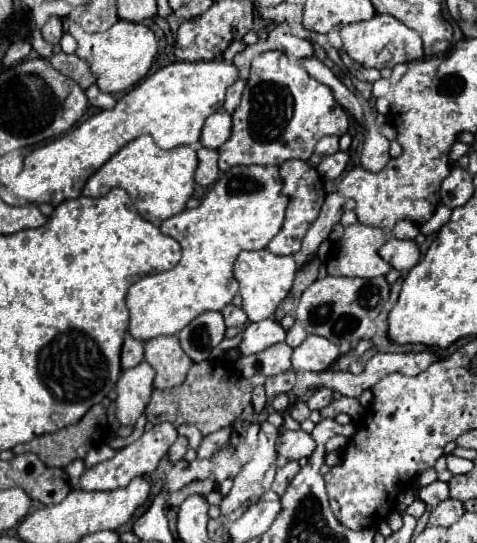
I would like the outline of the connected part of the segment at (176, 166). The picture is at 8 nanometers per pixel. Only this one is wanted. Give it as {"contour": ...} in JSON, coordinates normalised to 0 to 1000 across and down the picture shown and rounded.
{"contour":[[[296,249],[254,271],[220,304],[212,304],[178,337],[174,359],[178,363],[216,363],[237,344],[258,344],[287,389],[312,407],[342,407],[388,381],[388,370],[400,363],[409,333],[405,319],[413,308],[409,274],[396,267],[375,267],[358,274],[338,274],[317,249]]]}

